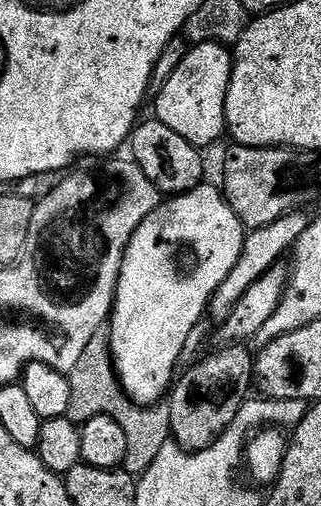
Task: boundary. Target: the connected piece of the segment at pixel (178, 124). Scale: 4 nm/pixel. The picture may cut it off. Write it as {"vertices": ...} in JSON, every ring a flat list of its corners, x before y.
{"vertices":[[206,41,200,45,192,44,187,53,177,63,177,71,169,75,165,87,155,94,154,116,165,127,177,131,181,139,193,143,196,147,211,145,227,133,225,119,225,99,231,82,233,53,228,46,218,41]]}

